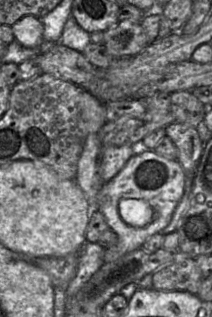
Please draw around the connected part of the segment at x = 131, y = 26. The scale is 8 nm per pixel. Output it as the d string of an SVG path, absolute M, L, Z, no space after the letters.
M119 21L103 33L103 46L113 59L137 55L149 45L141 22Z

